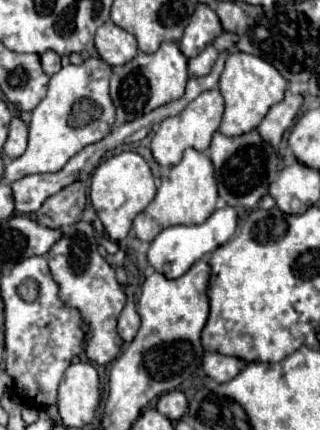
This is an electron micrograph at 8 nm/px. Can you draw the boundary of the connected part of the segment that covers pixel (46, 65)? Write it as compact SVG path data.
M44 52L42 56L42 68L48 76L54 76L62 66L60 66L60 56L56 52Z

